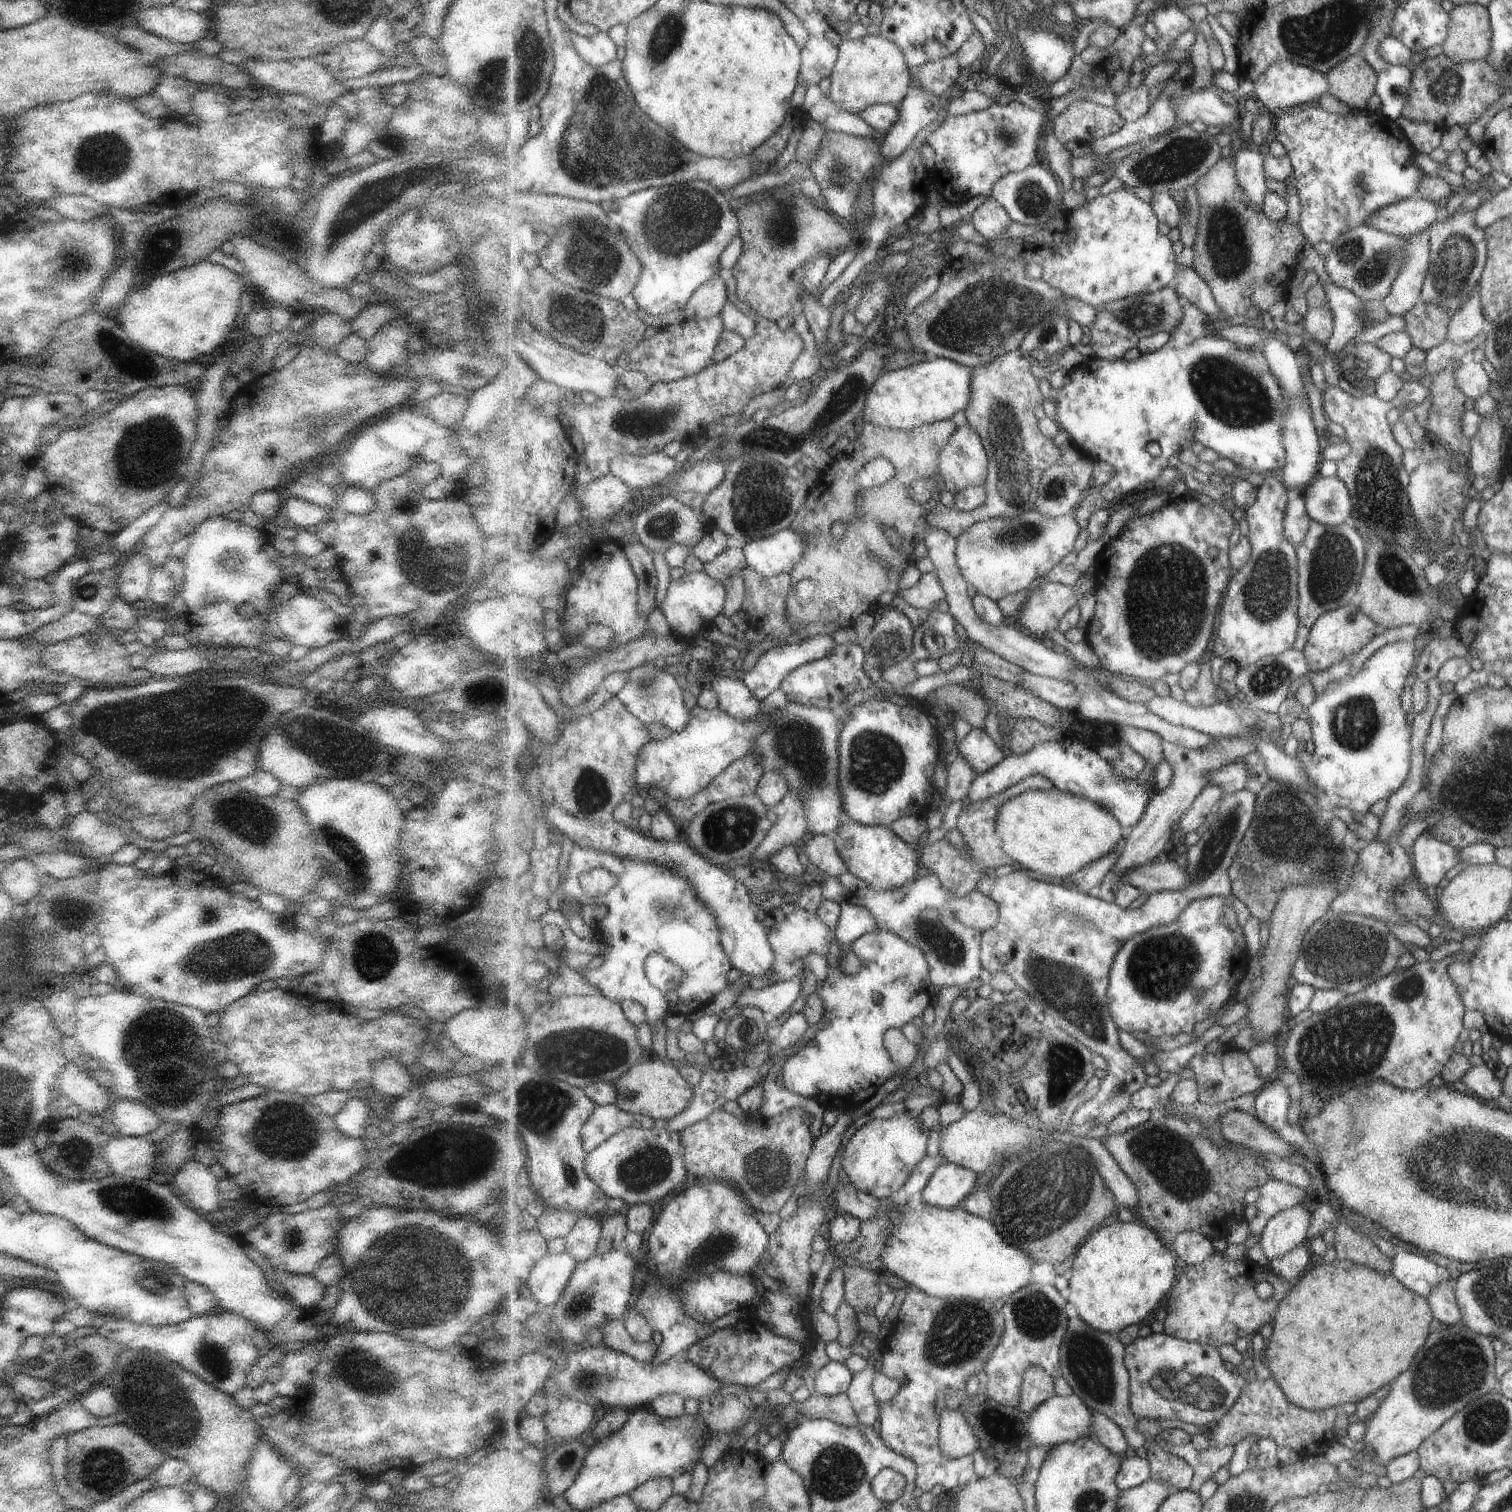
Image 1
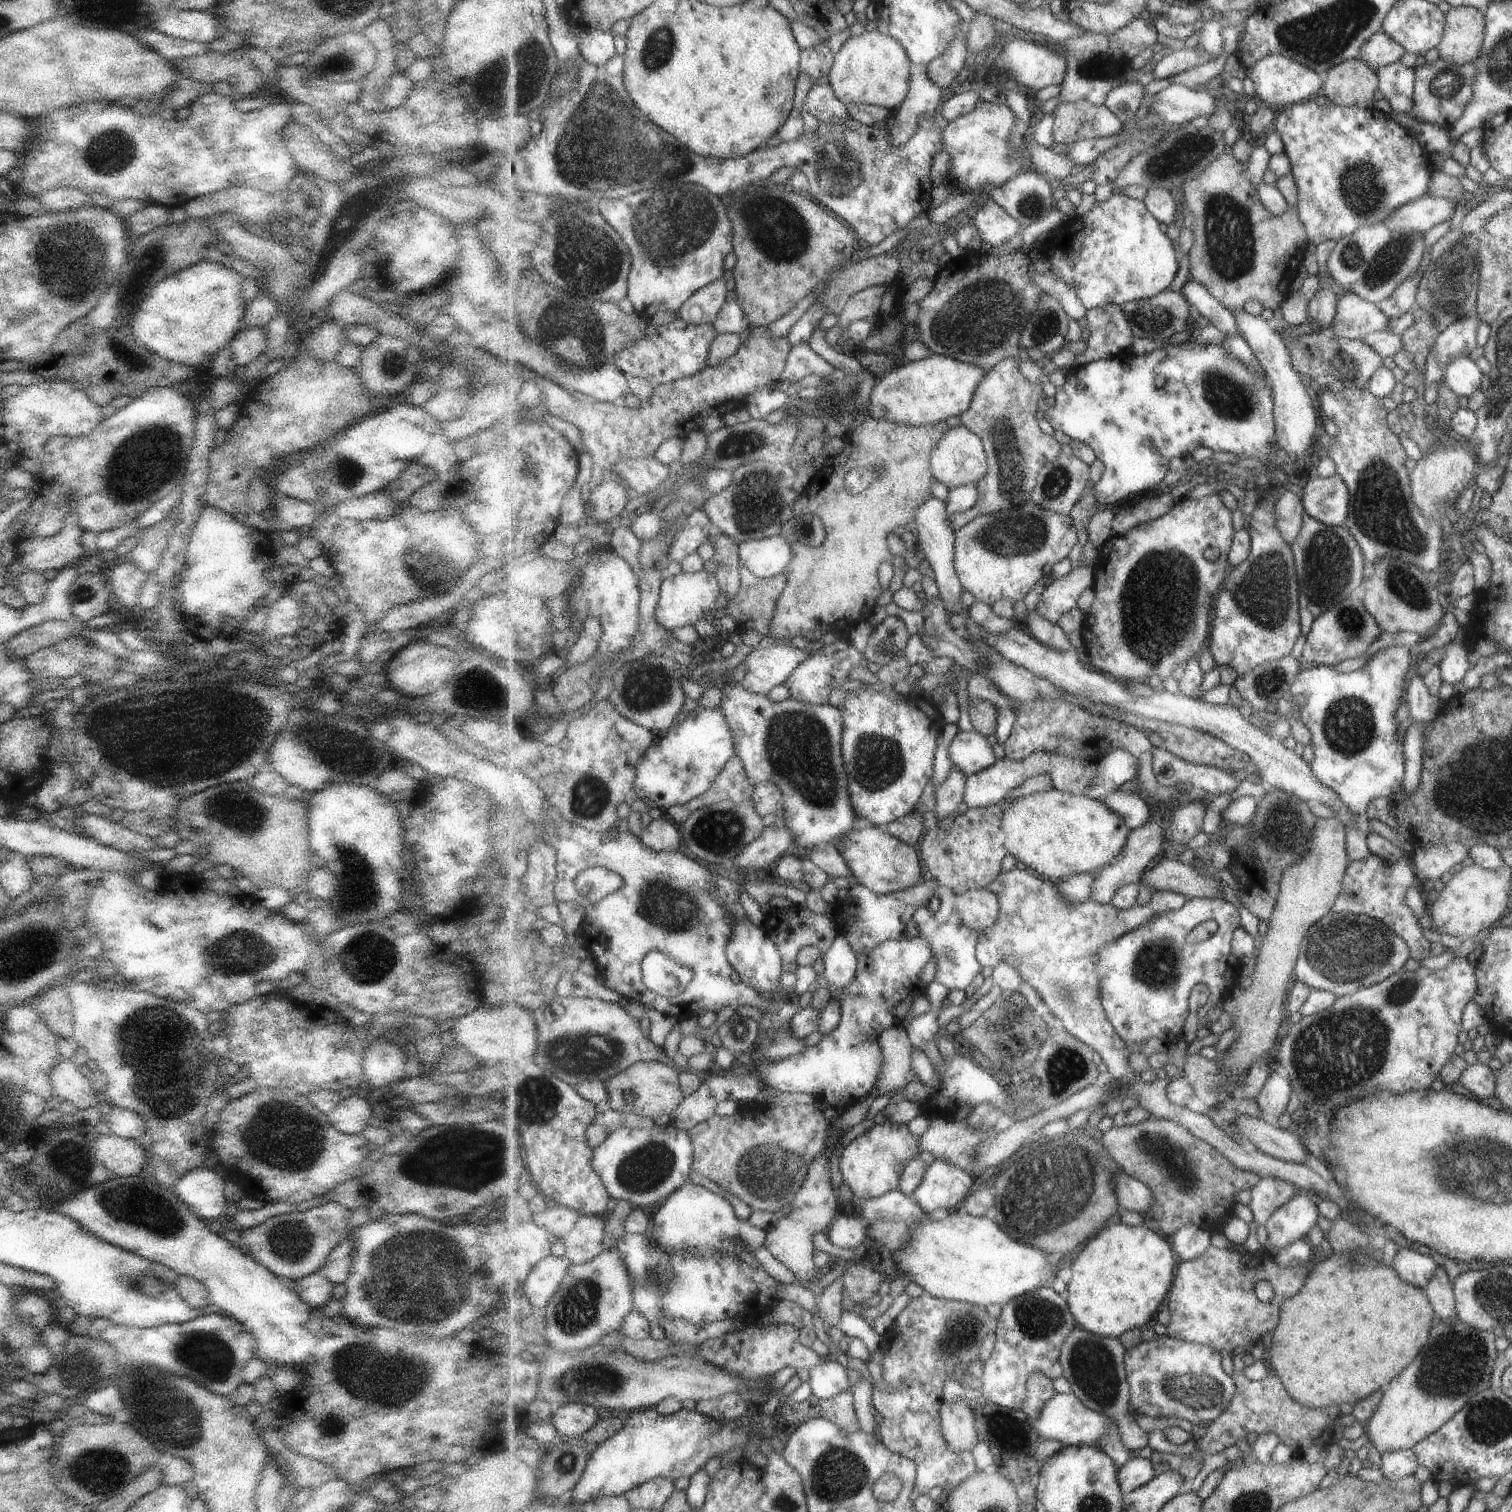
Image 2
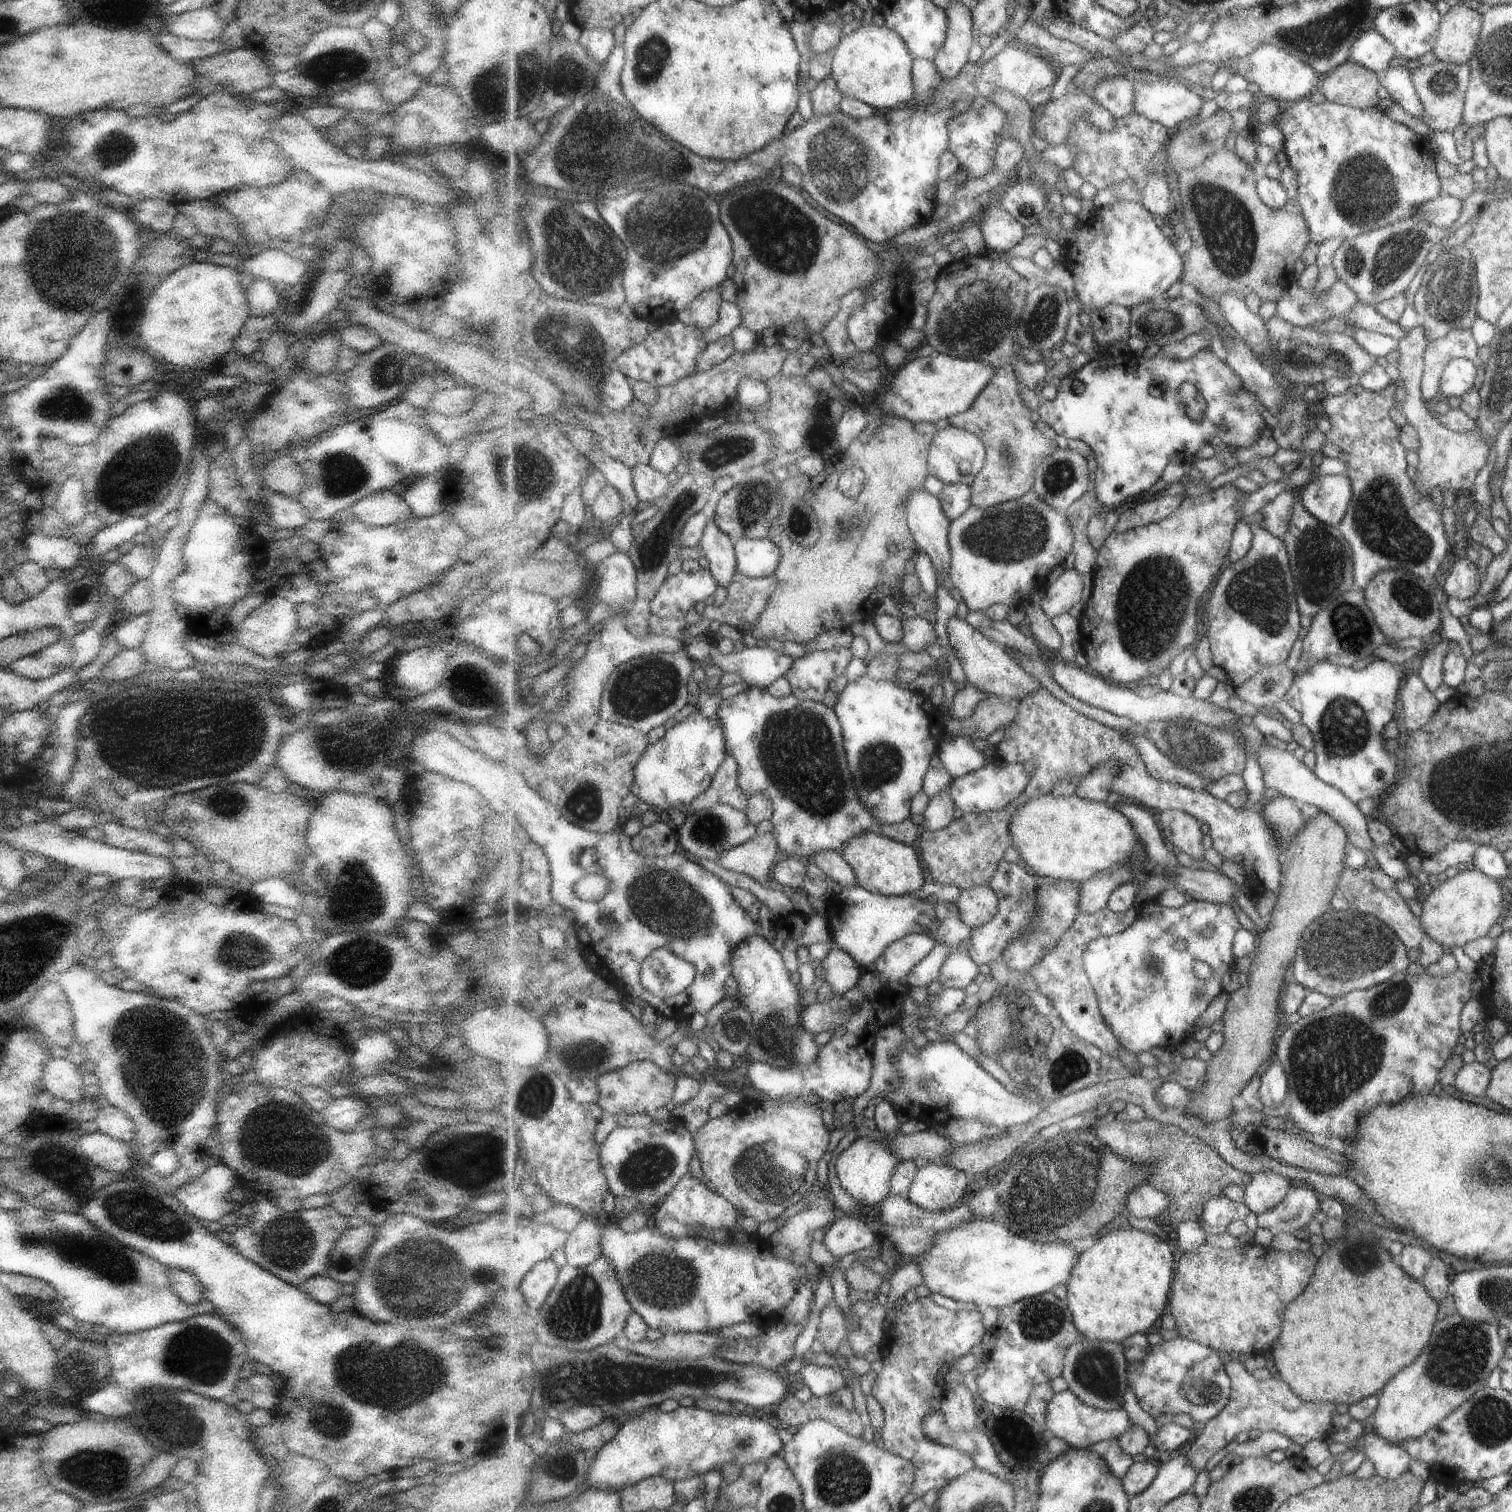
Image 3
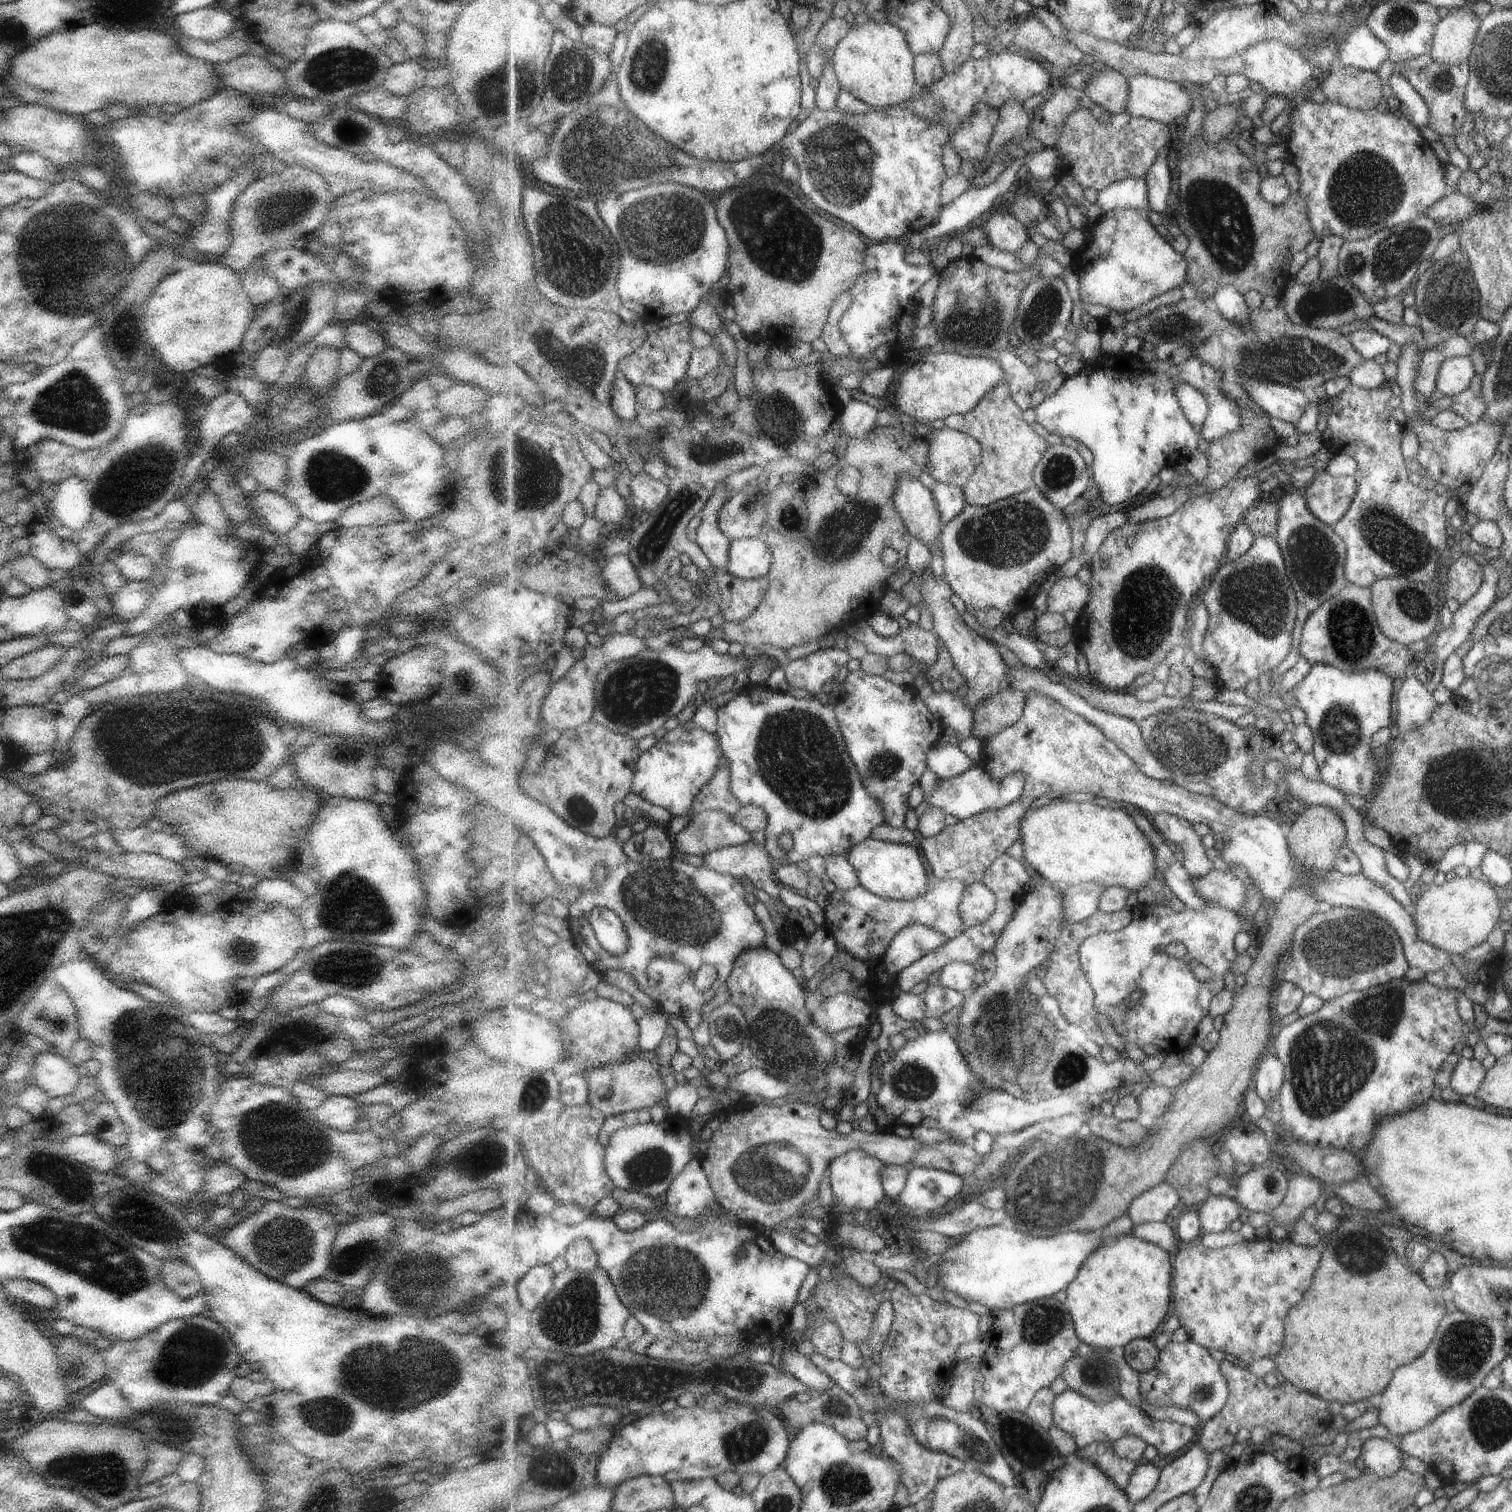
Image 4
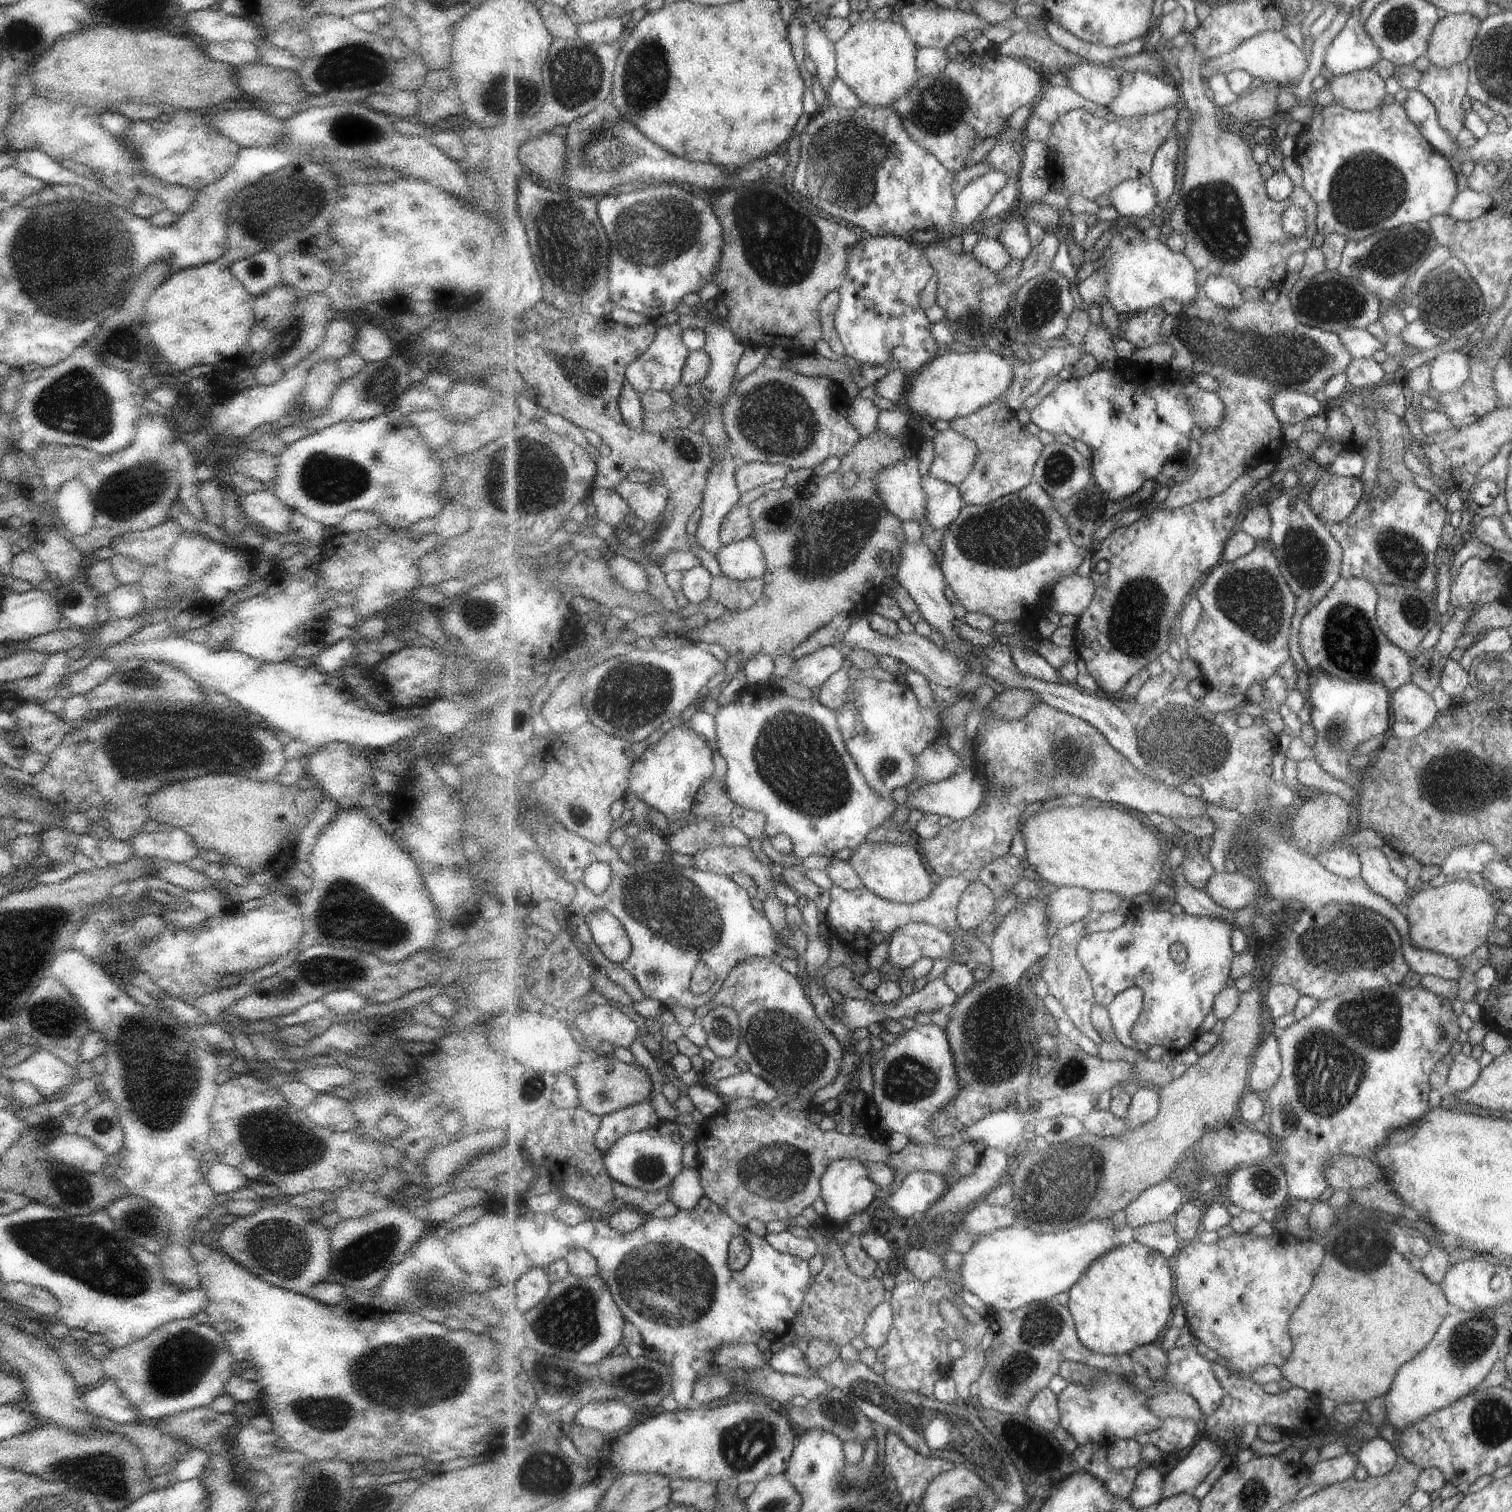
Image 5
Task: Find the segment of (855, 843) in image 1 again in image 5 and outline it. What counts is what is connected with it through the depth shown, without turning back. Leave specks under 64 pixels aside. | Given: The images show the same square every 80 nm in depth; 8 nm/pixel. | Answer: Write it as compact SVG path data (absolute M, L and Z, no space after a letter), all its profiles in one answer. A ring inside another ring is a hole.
M863 843L861 847L854 849L849 862L858 872L858 879L876 895L898 903L921 903L933 894L935 882L933 876L923 868L923 858L919 854L918 844L879 844Z

